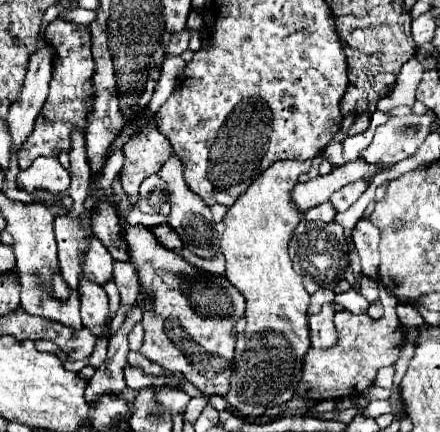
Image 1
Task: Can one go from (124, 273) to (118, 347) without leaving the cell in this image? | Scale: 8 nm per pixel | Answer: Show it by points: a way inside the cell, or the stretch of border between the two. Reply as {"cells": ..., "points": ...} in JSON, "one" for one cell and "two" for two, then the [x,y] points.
{"cells":"two","points":[[112,335],[115,334],[126,320],[127,312],[135,306],[140,291]]}

